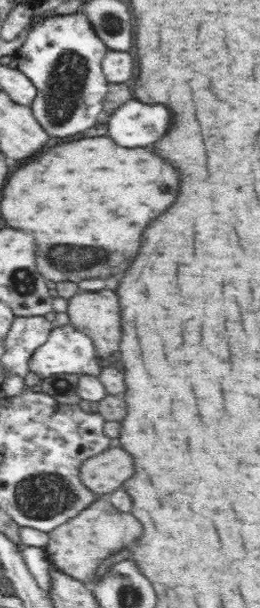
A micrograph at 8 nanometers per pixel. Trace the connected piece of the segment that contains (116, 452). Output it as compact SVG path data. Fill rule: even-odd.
M104 449L81 468L82 482L102 497L124 485L134 476L134 458L123 449Z

